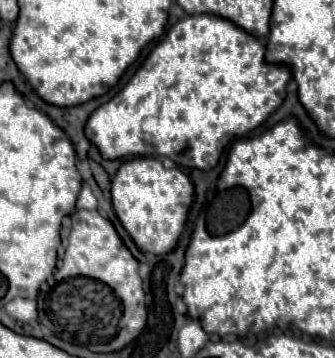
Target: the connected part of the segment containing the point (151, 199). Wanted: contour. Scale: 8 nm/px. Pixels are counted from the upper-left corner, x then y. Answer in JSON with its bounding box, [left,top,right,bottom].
[111,158,193,254]

